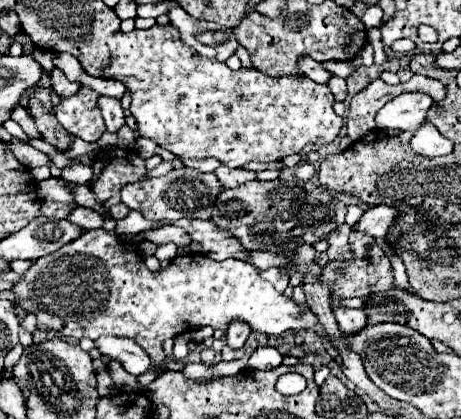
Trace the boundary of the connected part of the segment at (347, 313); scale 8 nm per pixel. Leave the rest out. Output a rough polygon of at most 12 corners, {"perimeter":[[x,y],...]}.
{"perimeter":[[331,294],[331,310],[345,334],[355,334],[367,324],[363,310],[345,308]]}

